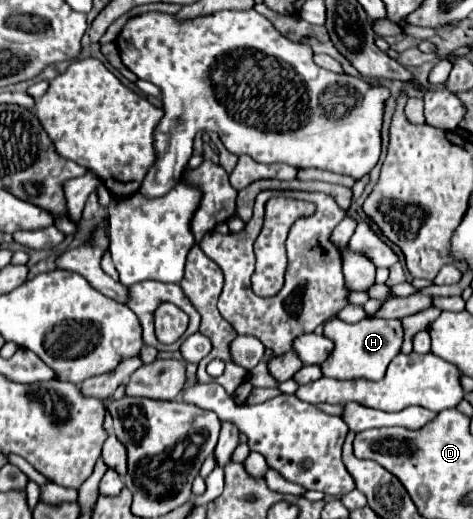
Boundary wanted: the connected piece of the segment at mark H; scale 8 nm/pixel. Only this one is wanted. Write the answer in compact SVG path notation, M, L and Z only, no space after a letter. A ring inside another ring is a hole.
M331 318L323 324L323 336L333 340L333 352L331 356L321 364L321 372L325 378L335 378L335 380L357 380L357 378L365 378L365 380L381 380L385 376L385 370L389 366L389 362L399 354L401 350L401 342L403 342L403 328L399 320L381 320L381 318L367 318L361 320L357 324L347 324L339 318Z

